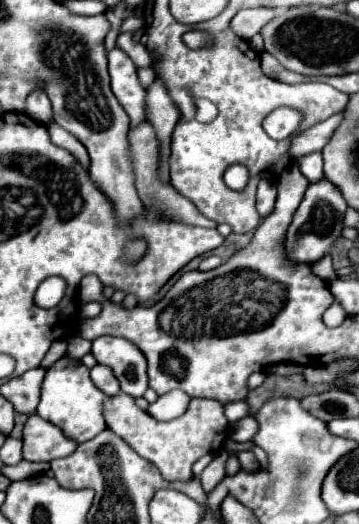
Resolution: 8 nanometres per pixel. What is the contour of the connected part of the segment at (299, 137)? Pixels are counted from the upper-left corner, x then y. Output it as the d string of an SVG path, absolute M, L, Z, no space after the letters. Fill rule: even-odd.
M343 111L331 115L327 121L307 129L307 131L301 131L293 137L293 143L291 143L291 159L297 159L299 155L307 155L311 151L321 151L323 145L331 139L331 133L341 125L343 121Z

